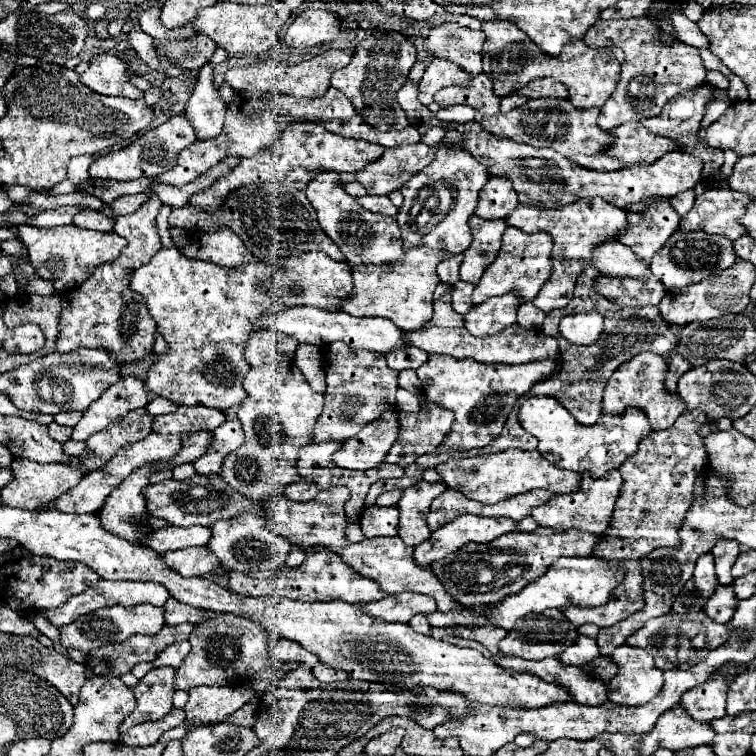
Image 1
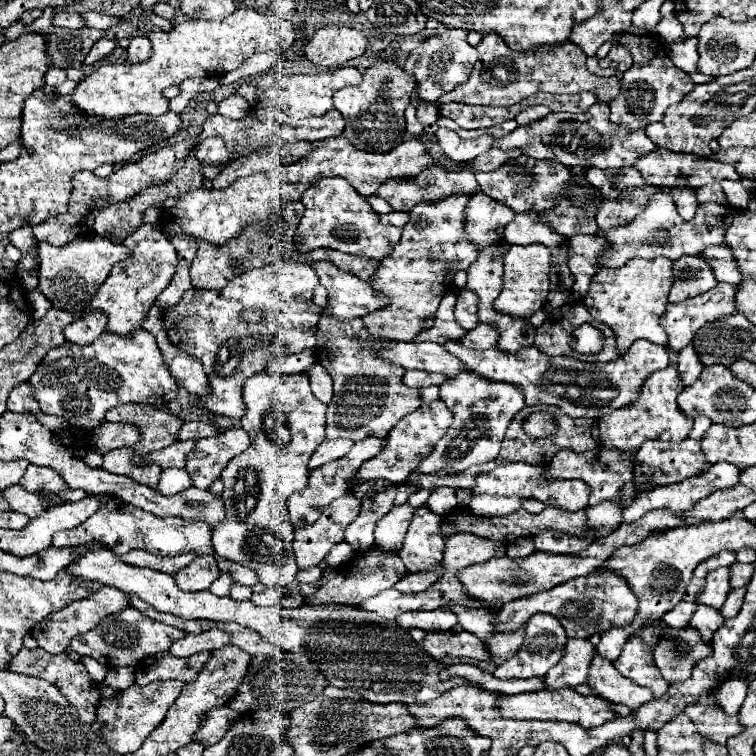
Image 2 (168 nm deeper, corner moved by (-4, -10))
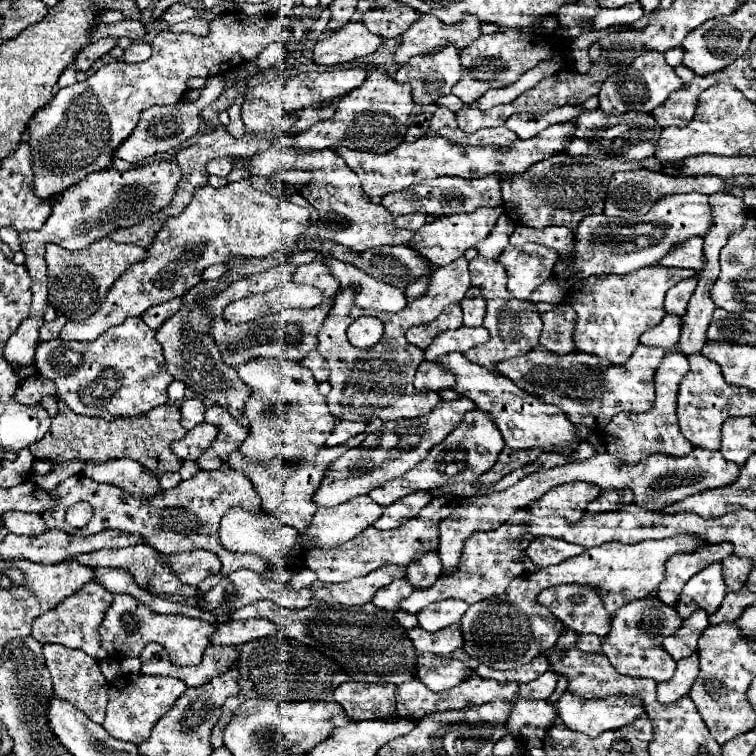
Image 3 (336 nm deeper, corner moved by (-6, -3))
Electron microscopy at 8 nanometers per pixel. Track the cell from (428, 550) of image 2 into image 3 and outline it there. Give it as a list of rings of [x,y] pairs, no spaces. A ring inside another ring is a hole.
[[[436,549],[422,553],[406,569],[406,577],[414,589],[426,589],[426,587],[434,585],[434,581],[436,581],[436,577],[440,577],[440,573],[442,573],[442,561],[440,561],[440,553]]]

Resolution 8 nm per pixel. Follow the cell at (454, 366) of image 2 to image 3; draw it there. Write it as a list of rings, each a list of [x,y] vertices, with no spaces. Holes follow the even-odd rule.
[[[446,353],[446,355],[438,357],[436,363],[442,365],[444,369],[448,369],[456,377],[454,391],[458,395],[472,399],[480,409],[492,413],[492,417],[510,449],[540,447],[540,449],[550,451],[552,447],[556,447],[558,453],[566,453],[568,447],[570,447],[570,451],[574,451],[576,445],[580,443],[580,439],[576,437],[576,429],[568,421],[564,411],[556,409],[556,405],[538,401],[536,395],[532,395],[532,393],[524,393],[508,377],[504,377],[500,373],[490,373],[482,365],[468,361],[464,353]]]

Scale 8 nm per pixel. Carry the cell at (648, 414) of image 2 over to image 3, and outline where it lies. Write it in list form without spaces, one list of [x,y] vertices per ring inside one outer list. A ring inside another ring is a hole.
[[[666,353],[664,363],[658,367],[654,377],[656,387],[656,401],[650,411],[646,413],[620,413],[612,417],[612,421],[604,427],[604,443],[606,451],[620,461],[636,465],[642,461],[642,455],[648,457],[652,453],[666,453],[666,455],[688,455],[692,451],[692,443],[680,433],[678,419],[676,419],[676,393],[678,385],[688,373],[688,359],[682,353]]]

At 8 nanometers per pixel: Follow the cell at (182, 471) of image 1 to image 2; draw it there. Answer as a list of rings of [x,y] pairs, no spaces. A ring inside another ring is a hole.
[[[164,470],[160,476],[158,492],[162,492],[162,496],[174,496],[190,486],[192,486],[192,480],[186,470]]]

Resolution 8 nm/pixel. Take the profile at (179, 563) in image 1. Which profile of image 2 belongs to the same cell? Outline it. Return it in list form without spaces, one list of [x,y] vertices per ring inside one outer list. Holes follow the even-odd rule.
[[[196,556],[182,572],[174,576],[174,580],[178,588],[184,588],[186,592],[200,592],[208,590],[218,576],[220,570],[214,556]]]

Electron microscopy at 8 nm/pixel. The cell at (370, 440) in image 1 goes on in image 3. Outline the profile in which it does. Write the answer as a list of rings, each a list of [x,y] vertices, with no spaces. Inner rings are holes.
[[[340,445],[340,447],[324,447],[324,449],[320,449],[320,451],[318,451],[314,457],[310,457],[310,459],[300,459],[300,461],[296,461],[296,463],[288,463],[288,461],[276,459],[276,461],[272,461],[270,465],[264,465],[264,463],[248,465],[248,463],[242,461],[240,453],[236,451],[236,453],[232,453],[232,457],[228,459],[228,465],[230,465],[232,469],[236,469],[236,471],[242,471],[242,473],[252,481],[256,493],[258,493],[260,499],[262,499],[262,509],[272,511],[272,513],[278,517],[280,523],[292,525],[292,527],[296,527],[298,531],[304,531],[304,529],[310,525],[310,521],[312,521],[312,517],[314,517],[314,513],[316,513],[316,509],[318,509],[318,505],[314,503],[312,497],[314,497],[316,489],[320,487],[320,483],[322,483],[326,471],[328,471],[328,465],[330,465],[332,461],[336,461],[338,457],[342,457],[342,453],[346,453],[348,449],[350,449],[350,447],[346,447],[346,445]]]

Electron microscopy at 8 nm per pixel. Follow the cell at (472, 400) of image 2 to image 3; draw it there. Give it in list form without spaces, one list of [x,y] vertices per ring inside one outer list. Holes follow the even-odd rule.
[[[482,409],[466,411],[462,423],[440,445],[436,445],[432,451],[428,451],[426,461],[422,461],[424,467],[420,463],[414,469],[410,469],[408,473],[384,483],[382,487],[372,489],[370,497],[378,505],[386,507],[414,491],[428,491],[432,487],[442,487],[442,485],[452,485],[452,483],[474,483],[480,473],[488,471],[496,463],[496,457],[502,449],[504,449],[504,437],[500,437],[500,431],[498,431],[492,415]]]

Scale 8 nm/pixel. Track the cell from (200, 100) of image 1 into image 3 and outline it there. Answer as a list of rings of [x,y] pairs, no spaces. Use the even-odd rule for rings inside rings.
[[[216,157],[216,159],[210,159],[206,165],[206,171],[218,177],[226,177],[230,169],[232,169],[232,157]]]

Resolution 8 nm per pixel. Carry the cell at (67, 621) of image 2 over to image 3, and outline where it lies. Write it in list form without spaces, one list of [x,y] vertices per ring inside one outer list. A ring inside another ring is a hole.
[[[96,581],[86,583],[78,593],[64,599],[56,609],[36,617],[36,621],[32,625],[32,637],[40,643],[60,643],[60,645],[66,645],[72,649],[82,649],[84,653],[92,655],[94,659],[104,659],[106,651],[100,647],[98,627],[110,605],[112,605],[112,593],[108,589],[104,589]]]

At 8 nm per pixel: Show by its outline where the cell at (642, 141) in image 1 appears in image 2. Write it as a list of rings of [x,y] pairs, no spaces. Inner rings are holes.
[[[662,148],[642,156],[636,162],[636,170],[642,172],[642,176],[658,188],[678,186],[678,176],[686,176],[686,180],[690,180],[690,188],[702,188],[712,180],[740,180],[730,164]]]

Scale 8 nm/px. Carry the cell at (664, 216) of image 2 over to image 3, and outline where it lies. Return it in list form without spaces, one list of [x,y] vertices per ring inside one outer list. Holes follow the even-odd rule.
[[[664,195],[652,205],[646,215],[634,219],[588,215],[576,229],[576,253],[572,273],[578,277],[604,275],[604,273],[630,273],[666,257],[676,245],[688,241],[690,237],[704,237],[714,223],[712,205],[706,195]]]

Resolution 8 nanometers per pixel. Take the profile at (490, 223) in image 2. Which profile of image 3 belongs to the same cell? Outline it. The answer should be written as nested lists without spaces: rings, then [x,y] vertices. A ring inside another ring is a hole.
[[[480,207],[474,213],[456,213],[456,215],[440,217],[432,223],[426,223],[422,229],[418,229],[410,241],[410,247],[416,249],[420,255],[428,257],[438,267],[448,265],[454,259],[462,257],[464,251],[470,249],[472,245],[484,241],[488,237],[488,233],[494,229],[494,225],[502,213],[504,213],[502,207]]]

